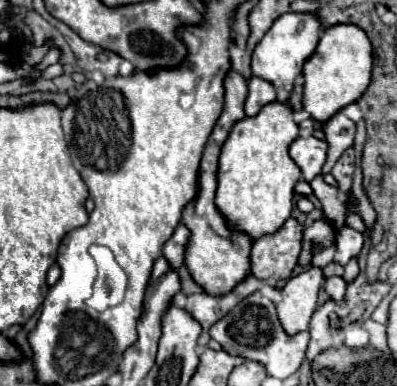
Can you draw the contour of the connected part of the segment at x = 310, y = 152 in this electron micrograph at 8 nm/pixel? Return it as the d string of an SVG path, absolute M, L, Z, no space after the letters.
M302 134L290 144L290 158L302 170L306 182L320 174L322 164L326 160L326 148L328 144L324 140L314 138L312 134Z

